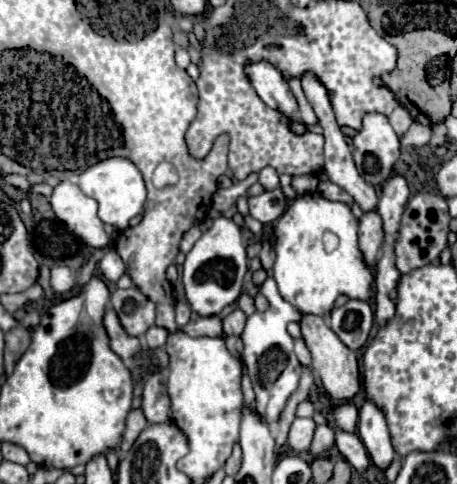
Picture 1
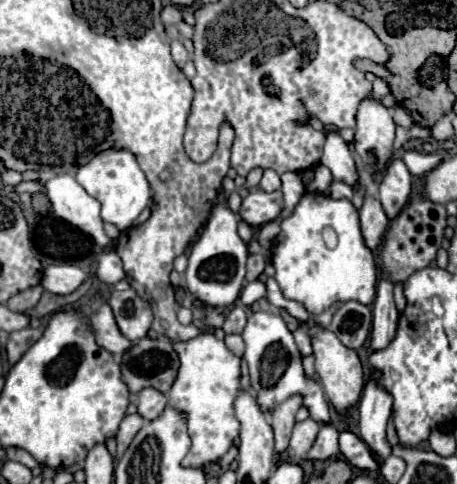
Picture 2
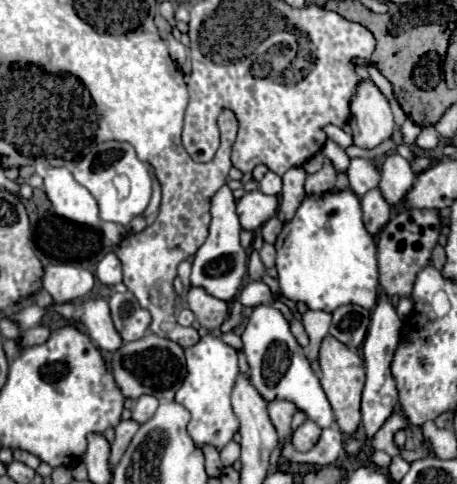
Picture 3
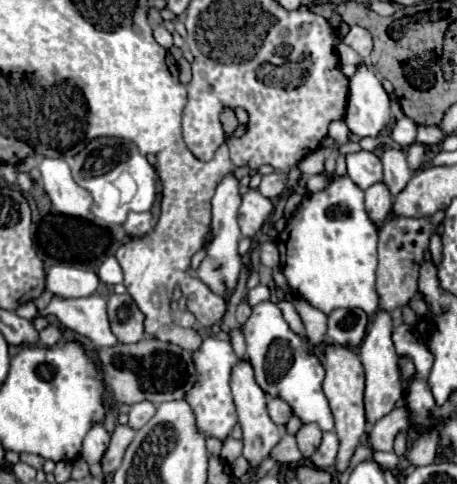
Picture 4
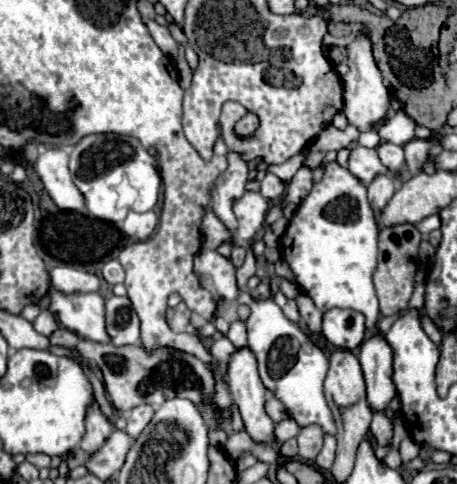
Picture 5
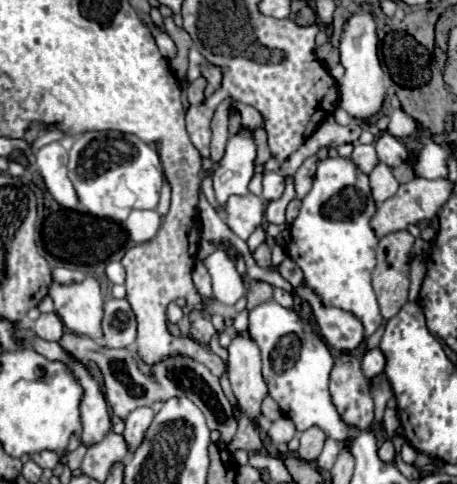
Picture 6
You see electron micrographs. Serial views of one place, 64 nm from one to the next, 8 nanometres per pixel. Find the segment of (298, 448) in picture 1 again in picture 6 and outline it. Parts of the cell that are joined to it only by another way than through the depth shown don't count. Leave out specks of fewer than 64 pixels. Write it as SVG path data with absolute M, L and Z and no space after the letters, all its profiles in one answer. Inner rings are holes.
M308 428L306 432L300 434L300 450L298 450L298 456L306 462L314 462L322 448L324 448L324 442L326 442L326 436L320 428Z

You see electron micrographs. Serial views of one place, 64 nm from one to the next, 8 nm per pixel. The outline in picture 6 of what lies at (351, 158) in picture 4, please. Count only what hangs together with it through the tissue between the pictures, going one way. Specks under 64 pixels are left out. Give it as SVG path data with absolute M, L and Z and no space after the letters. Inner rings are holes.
M356 144L352 152L352 162L364 172L370 174L370 170L378 164L378 156L372 144Z

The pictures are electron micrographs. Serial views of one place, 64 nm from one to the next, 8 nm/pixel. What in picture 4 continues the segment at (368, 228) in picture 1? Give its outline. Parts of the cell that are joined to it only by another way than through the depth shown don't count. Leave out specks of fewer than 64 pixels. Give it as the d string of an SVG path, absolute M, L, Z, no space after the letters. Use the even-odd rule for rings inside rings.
M376 182L366 190L366 208L374 224L382 224L392 208L392 194L384 182Z

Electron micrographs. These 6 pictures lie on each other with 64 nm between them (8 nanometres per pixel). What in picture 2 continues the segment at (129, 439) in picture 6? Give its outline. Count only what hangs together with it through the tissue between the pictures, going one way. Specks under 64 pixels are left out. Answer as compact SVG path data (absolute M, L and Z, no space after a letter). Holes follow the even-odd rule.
M146 388L144 392L138 394L138 414L144 420L152 420L160 416L166 402L168 402L166 396L160 396L160 392L152 392L152 388Z

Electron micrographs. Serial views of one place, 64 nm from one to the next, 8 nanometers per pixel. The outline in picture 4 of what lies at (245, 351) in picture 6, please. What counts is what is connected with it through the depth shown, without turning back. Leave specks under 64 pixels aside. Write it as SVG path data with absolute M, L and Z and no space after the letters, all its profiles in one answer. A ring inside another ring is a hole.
M248 358L238 360L236 366L232 368L230 386L232 386L232 396L234 396L238 420L240 420L242 432L244 432L244 458L250 460L250 466L254 468L280 442L280 428L268 416L268 410L266 410L266 392L258 386L258 382L254 378L254 368L252 368L252 364L250 364Z

